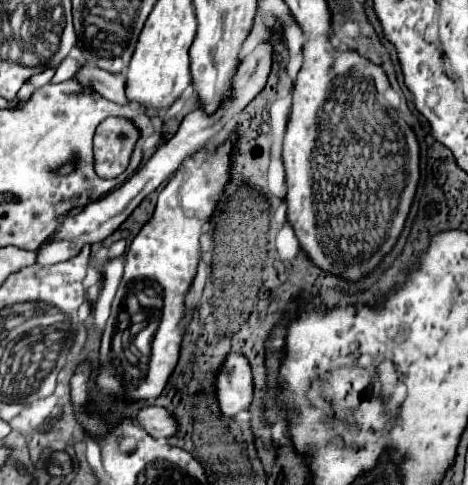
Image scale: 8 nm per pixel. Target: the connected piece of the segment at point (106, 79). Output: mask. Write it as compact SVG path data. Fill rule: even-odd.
M84 65L78 73L76 73L78 81L86 87L90 87L92 91L100 93L102 97L120 103L120 105L128 105L128 97L126 97L126 77L122 73L106 73L104 69L98 67L88 67Z

